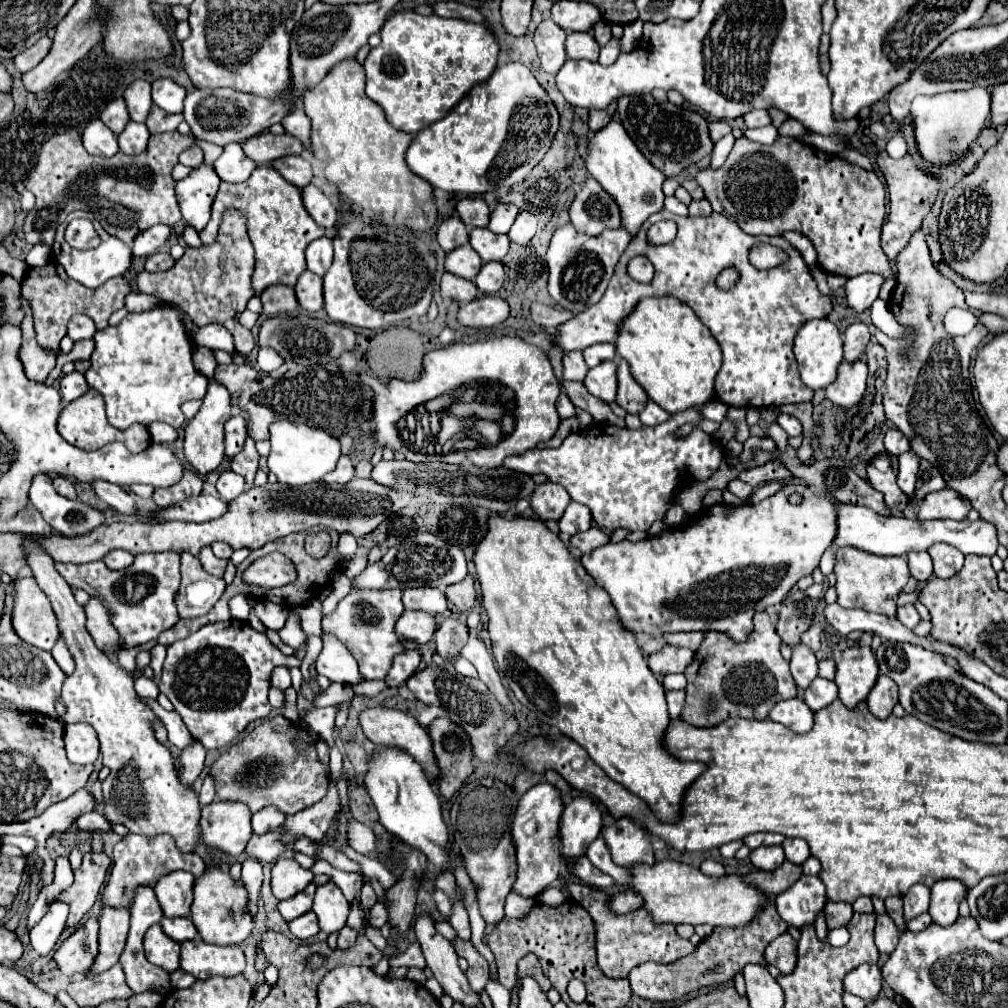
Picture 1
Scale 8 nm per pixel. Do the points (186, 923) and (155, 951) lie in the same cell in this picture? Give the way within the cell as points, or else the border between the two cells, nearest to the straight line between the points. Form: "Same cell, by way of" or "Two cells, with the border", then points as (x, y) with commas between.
Two cells, with the border (160, 924), (162, 926), (162, 929), (164, 930), (164, 933), (168, 937), (170, 937), (170, 939), (173, 939), (174, 941), (177, 941), (181, 944)

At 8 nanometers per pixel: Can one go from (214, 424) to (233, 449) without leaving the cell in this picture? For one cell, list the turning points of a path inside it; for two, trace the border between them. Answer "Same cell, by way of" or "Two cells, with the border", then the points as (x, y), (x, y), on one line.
Two cells, with the border (226, 461), (226, 454), (224, 453), (224, 441), (226, 440), (225, 425), (226, 421), (236, 412)

